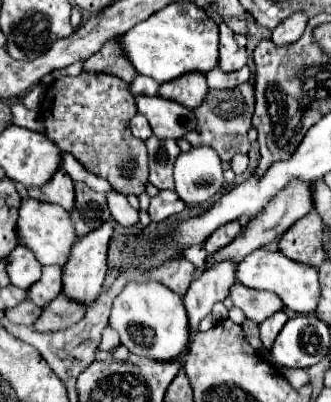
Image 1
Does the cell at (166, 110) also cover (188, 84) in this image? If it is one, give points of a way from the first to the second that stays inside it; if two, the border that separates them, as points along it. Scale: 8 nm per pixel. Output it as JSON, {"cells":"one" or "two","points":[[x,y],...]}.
{"cells":"two","points":[[158,94],[163,99],[170,99],[171,101],[174,101],[175,103],[182,105],[183,107],[187,107],[187,109],[194,110]]}

